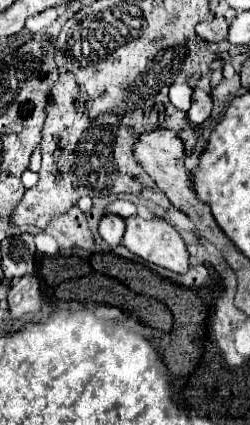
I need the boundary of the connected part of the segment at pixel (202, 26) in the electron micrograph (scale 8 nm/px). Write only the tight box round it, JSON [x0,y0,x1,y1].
[195,16,227,42]

